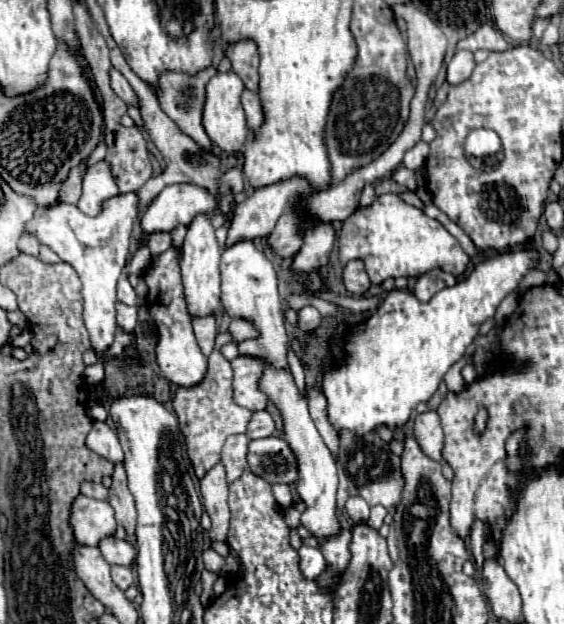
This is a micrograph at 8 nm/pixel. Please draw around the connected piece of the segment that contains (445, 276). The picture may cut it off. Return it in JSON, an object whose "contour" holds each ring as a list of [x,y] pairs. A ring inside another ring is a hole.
{"contour":[[[434,269],[434,271],[426,271],[424,275],[418,277],[416,287],[414,287],[414,295],[420,301],[428,301],[436,291],[456,285],[456,277],[452,273],[446,273],[442,269]]]}

